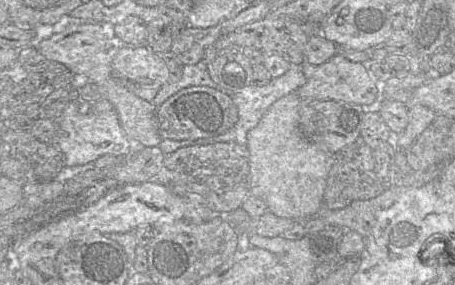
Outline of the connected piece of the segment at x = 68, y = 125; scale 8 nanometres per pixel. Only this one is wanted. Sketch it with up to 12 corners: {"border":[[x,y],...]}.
{"border":[[69,100],[57,122],[59,182],[103,155],[130,156],[108,100]]}

